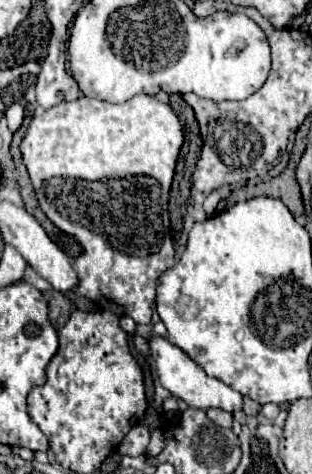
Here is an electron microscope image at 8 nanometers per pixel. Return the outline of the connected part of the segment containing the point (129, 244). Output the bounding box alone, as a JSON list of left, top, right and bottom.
[21,94,183,324]

